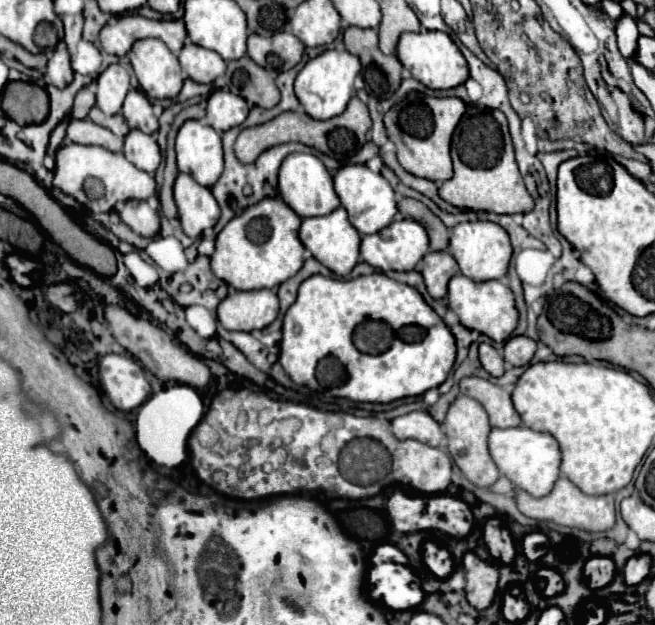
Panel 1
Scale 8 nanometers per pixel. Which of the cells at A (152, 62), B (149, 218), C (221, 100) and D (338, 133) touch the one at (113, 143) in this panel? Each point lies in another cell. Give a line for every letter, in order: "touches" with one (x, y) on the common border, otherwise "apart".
A: apart
B: apart
C: apart
D: apart

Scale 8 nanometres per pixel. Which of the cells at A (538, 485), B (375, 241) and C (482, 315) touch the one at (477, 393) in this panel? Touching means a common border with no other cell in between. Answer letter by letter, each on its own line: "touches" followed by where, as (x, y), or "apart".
A: touches (506, 427)
B: apart
C: apart

